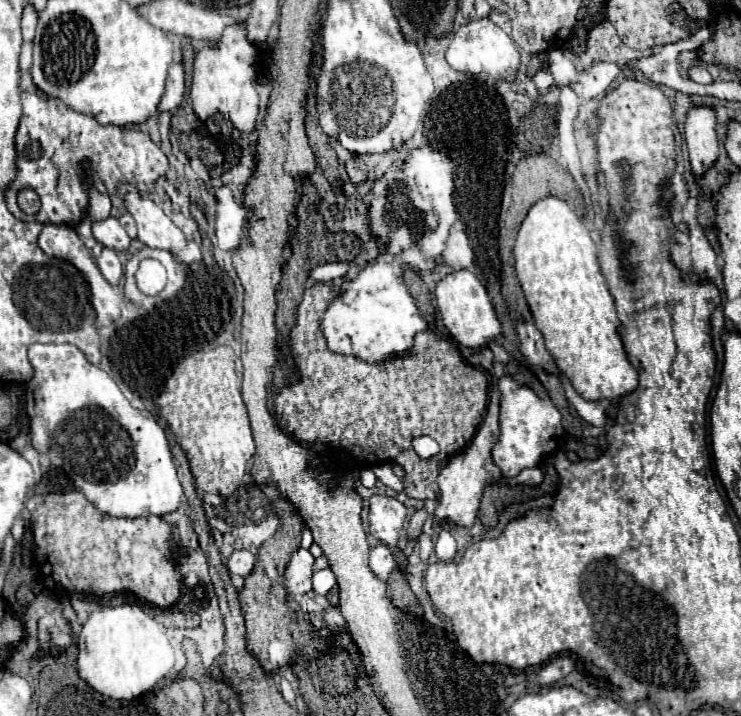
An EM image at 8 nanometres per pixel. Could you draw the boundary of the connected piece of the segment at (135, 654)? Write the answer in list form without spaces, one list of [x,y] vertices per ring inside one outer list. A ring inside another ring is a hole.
[[[137,604],[99,608],[91,612],[77,640],[79,676],[103,696],[135,700],[165,678],[175,664],[175,654],[165,630],[167,628],[163,624],[155,622]]]

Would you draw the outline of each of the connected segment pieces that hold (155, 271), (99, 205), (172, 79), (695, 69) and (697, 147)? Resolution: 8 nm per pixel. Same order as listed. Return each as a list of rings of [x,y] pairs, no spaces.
[[[143,260],[139,264],[137,284],[139,284],[141,292],[153,296],[153,294],[157,294],[157,292],[161,292],[165,288],[165,282],[167,282],[165,268],[157,260]]]
[[[87,182],[87,188],[89,188],[89,218],[91,222],[99,222],[99,220],[105,220],[109,218],[109,212],[111,212],[111,200],[107,194],[101,194],[97,192],[89,182]]]
[[[171,64],[169,66],[169,78],[167,78],[167,88],[159,104],[159,112],[175,112],[183,100],[185,94],[185,84],[183,84],[183,64]]]
[[[691,66],[689,70],[687,70],[687,74],[689,74],[689,78],[693,80],[693,82],[697,82],[697,84],[711,84],[713,82],[713,78],[711,78],[711,74],[703,68],[703,66]]]
[[[693,104],[685,118],[685,138],[689,146],[689,160],[693,176],[701,176],[705,168],[713,166],[719,154],[719,142],[715,134],[717,116],[713,106]]]

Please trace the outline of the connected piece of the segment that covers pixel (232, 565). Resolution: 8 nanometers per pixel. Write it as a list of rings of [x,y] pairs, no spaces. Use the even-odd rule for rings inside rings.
[[[235,550],[229,560],[225,560],[225,566],[231,574],[237,574],[237,576],[247,576],[251,570],[253,570],[253,564],[255,564],[255,556],[247,550]]]

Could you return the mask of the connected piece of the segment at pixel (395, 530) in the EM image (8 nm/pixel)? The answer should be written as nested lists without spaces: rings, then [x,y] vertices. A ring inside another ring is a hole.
[[[373,494],[369,498],[369,530],[383,544],[395,546],[407,518],[407,508],[403,502],[391,496]]]

